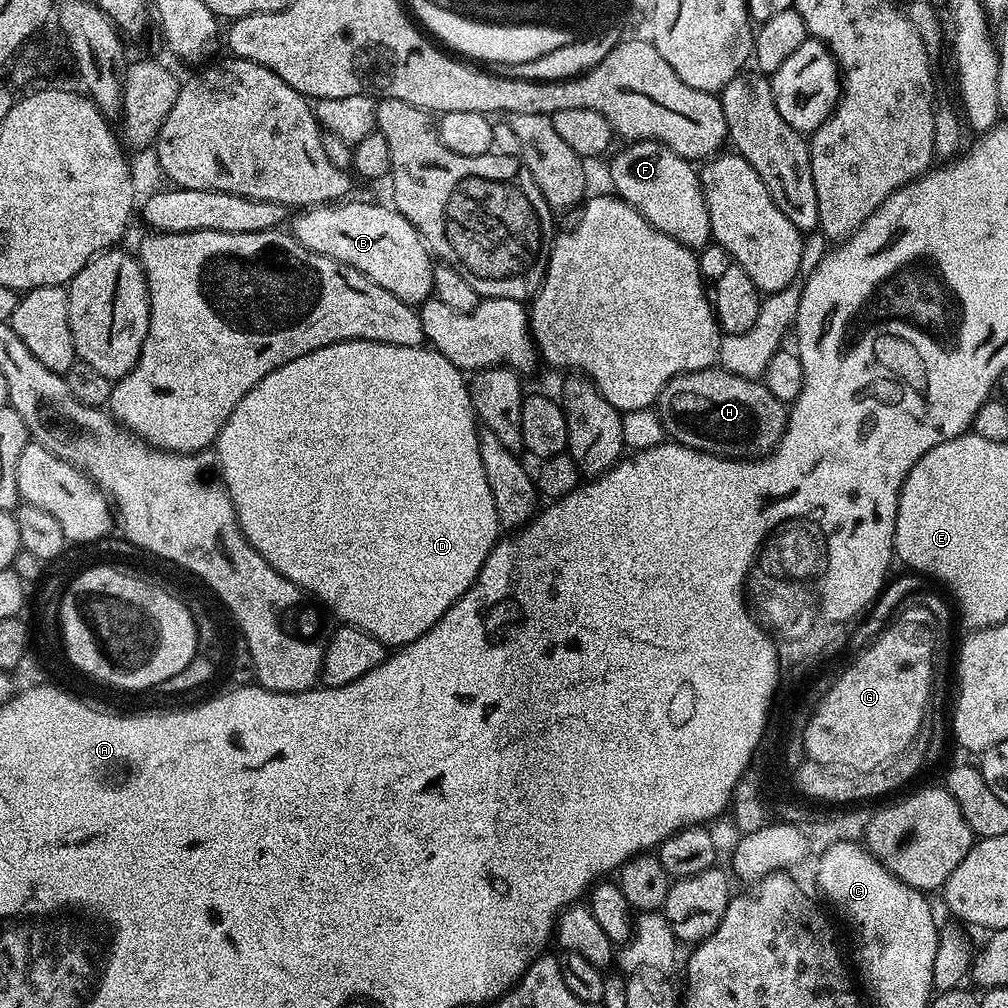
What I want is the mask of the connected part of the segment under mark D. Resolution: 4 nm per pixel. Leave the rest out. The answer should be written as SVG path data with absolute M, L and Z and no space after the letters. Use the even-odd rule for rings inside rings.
M340 340L310 354L302 354L302 358L294 358L294 362L286 362L286 366L278 366L278 370L266 374L266 378L262 378L262 382L258 382L258 386L254 386L238 406L234 406L234 414L226 418L216 437L214 456L218 461L218 475L232 499L236 521L250 546L254 546L254 550L258 550L258 554L278 570L278 574L290 578L290 582L297 584L325 609L328 607L340 622L397 649L422 638L422 634L433 628L446 610L450 610L450 606L470 590L472 583L480 577L490 550L501 539L502 527L479 453L480 431L465 373L435 348Z

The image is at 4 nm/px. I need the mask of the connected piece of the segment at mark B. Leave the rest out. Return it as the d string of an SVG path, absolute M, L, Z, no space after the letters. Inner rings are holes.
M333 202L323 206L313 206L301 211L300 216L290 227L291 235L296 241L310 250L323 256L334 258L378 282L382 290L390 290L394 298L402 298L402 302L419 306L433 295L432 269L433 257L428 251L427 244L420 239L420 232L395 207L384 204L348 204L349 202Z

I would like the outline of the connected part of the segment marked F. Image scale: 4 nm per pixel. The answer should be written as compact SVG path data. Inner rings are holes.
M637 140L623 146L624 152L610 160L613 193L638 210L650 226L662 230L662 234L674 238L682 246L693 250L707 248L712 240L710 214L706 210L700 174L693 161L684 160L656 140Z

